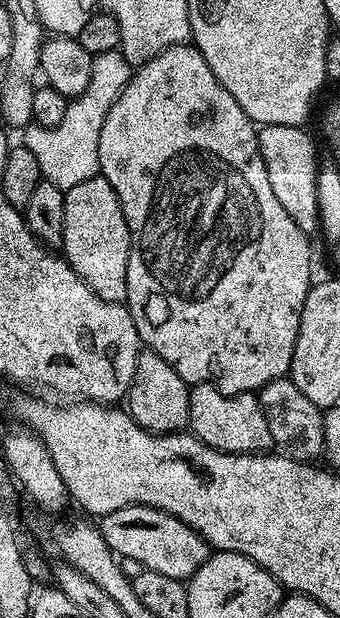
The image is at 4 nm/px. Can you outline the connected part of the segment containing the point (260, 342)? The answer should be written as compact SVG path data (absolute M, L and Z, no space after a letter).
M194 44L171 45L163 49L153 59L143 62L132 72L129 83L101 126L99 144L99 171L113 187L129 227L131 250L129 251L129 271L127 272L127 310L133 315L133 323L139 332L140 342L150 352L161 355L187 386L215 385L222 393L255 393L265 388L270 381L286 378L293 363L293 347L297 347L297 331L301 327L301 311L313 284L311 277L311 245L308 234L297 227L293 219L273 193L266 171L265 161L258 149L257 126L245 111L221 87L217 75L209 71L209 63Z

